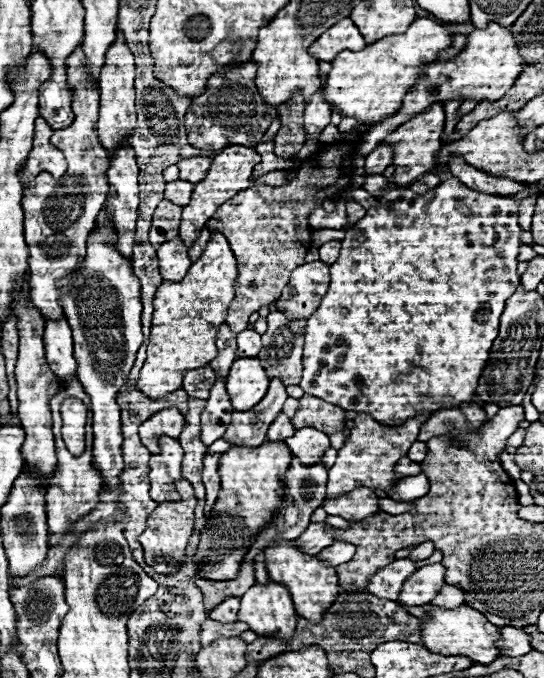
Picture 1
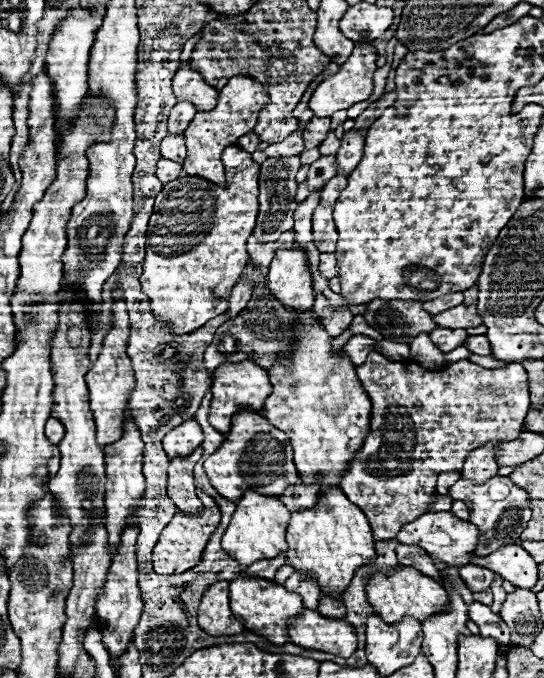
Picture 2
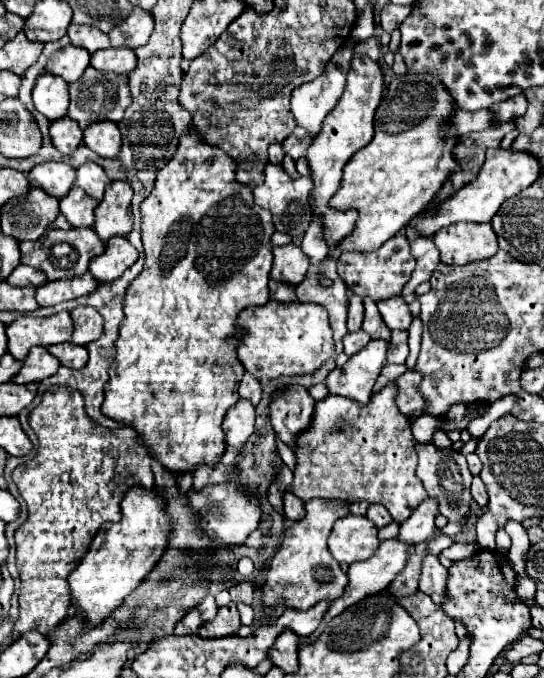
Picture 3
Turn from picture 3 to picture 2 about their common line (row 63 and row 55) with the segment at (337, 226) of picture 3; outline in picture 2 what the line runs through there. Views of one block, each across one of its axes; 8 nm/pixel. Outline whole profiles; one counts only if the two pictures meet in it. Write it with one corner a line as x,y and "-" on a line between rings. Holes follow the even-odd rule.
356,48
352,52
352,56
340,66
340,72
338,74
332,74
328,76
312,94
310,102
308,102
308,108
318,116
318,118
330,118
334,112
338,110
348,110
350,106
354,106
356,102
364,102
368,100
368,96
372,94
372,74
376,70
376,50
362,50
362,48

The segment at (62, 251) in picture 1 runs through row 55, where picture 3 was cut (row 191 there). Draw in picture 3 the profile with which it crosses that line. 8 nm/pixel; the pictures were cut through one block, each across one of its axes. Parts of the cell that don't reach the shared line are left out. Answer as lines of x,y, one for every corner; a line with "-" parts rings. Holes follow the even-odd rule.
74,186
72,192
60,200
60,210
74,228
90,228
94,224
96,206
98,200
86,196
86,192
78,186

